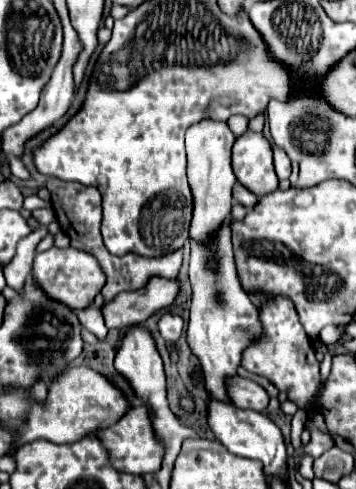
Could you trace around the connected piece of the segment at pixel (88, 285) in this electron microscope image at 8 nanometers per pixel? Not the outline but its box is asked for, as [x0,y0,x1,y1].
[31,248,105,308]

